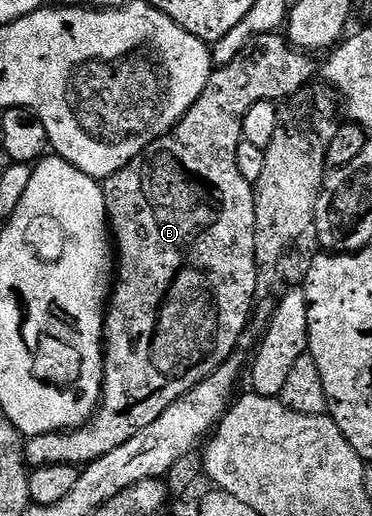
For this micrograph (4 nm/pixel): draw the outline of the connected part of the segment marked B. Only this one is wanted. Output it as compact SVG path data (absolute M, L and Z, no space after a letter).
M276 32L261 34L250 39L244 48L230 63L225 66L217 66L213 75L207 80L207 88L191 104L191 108L177 122L169 133L159 140L155 140L135 160L131 160L119 172L104 179L103 189L105 192L105 207L109 213L109 225L111 227L111 238L115 243L115 285L111 290L111 297L107 302L105 311L105 383L101 389L101 405L97 407L97 413L80 426L78 430L70 430L60 434L44 434L34 438L25 438L25 462L29 468L38 470L48 466L76 466L84 468L90 462L99 460L107 452L115 452L119 444L127 444L131 436L139 436L143 428L151 428L175 400L179 400L191 388L195 388L211 372L215 372L228 358L234 357L237 341L249 322L249 313L253 310L253 298L258 297L257 292L257 257L255 256L255 196L253 195L253 183L243 180L239 173L239 144L243 140L243 116L251 112L254 104L260 102L277 102L288 100L293 94L298 94L304 86L310 85L318 73L318 63L313 63L308 53L297 49L284 33Z

